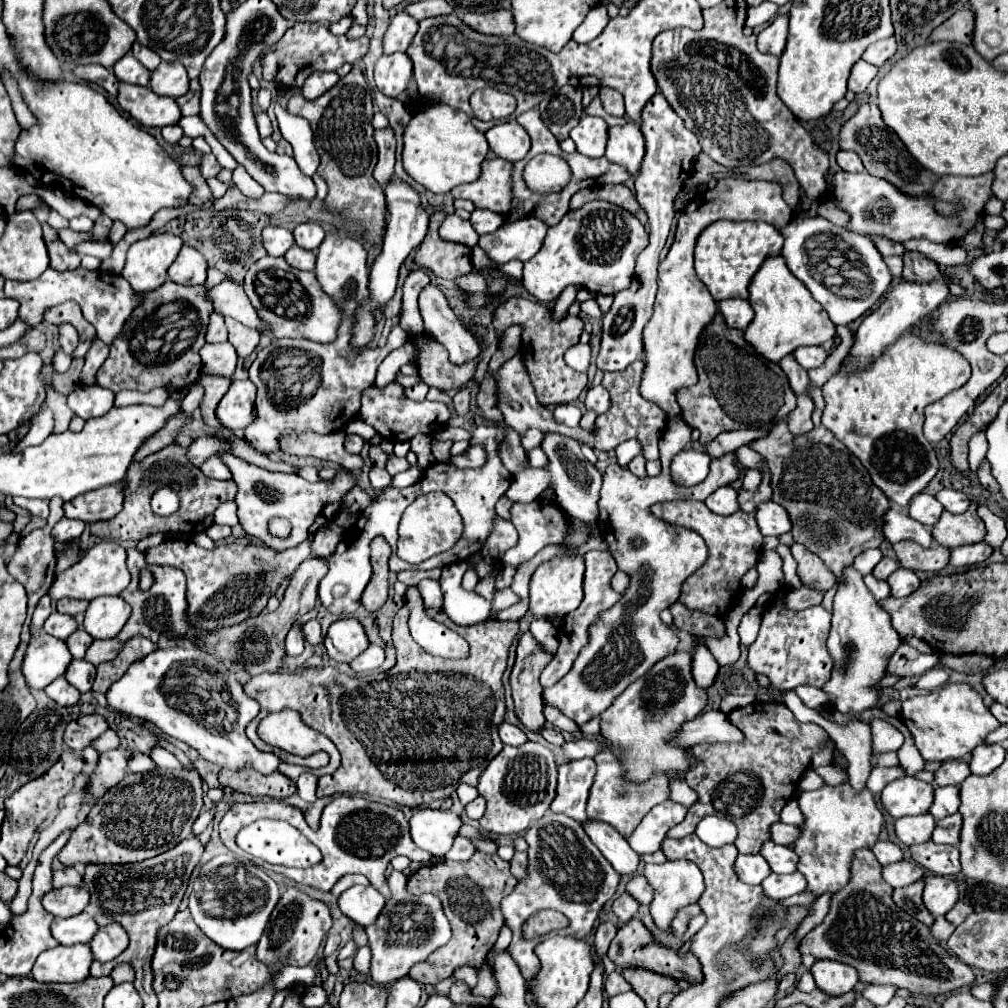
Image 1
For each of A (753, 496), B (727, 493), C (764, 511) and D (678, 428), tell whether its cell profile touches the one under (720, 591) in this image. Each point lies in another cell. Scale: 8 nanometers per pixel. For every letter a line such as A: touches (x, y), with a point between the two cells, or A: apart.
A: touches (745, 511)
B: touches (719, 513)
C: touches (757, 525)
D: touches (686, 529)

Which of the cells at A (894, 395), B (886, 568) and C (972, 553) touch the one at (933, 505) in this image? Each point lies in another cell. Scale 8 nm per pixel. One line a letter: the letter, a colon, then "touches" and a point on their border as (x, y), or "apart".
A: touches (912, 498)
B: apart
C: apart

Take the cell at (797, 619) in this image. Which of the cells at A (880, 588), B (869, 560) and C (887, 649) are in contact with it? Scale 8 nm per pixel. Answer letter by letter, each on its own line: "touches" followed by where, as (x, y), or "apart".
A: apart
B: apart
C: touches (828, 650)

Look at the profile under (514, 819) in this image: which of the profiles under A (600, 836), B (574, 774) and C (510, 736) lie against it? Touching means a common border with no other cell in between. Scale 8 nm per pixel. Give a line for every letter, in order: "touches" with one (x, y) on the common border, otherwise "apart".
A: apart
B: touches (555, 788)
C: touches (516, 745)

